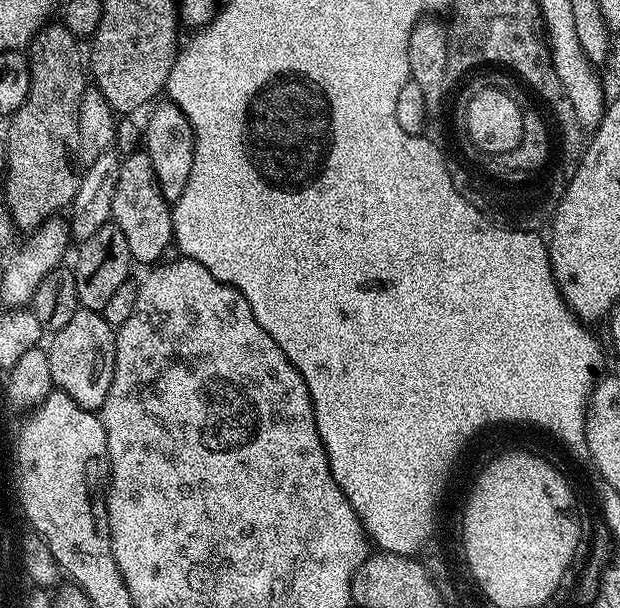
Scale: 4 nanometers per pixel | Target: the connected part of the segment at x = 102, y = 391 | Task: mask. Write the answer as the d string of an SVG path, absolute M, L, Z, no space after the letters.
M78 308L51 337L47 348L49 370L53 370L53 382L58 391L69 394L73 402L82 408L102 409L105 394L109 394L109 386L113 382L113 366L115 365L115 333L109 322L105 322L102 312L94 312L88 308Z

